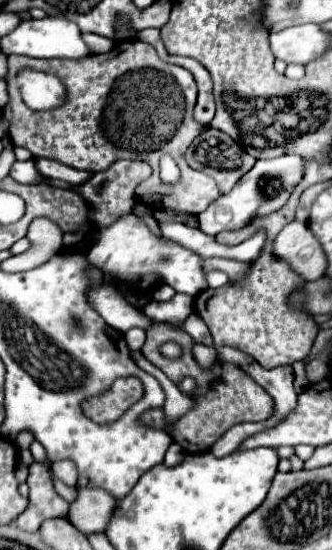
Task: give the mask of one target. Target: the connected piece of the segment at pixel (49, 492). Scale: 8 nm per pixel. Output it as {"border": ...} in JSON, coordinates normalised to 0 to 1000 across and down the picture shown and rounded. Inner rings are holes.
{"border":[[[96,840],[84,847],[84,884],[90,884],[90,916],[48,945],[48,956],[72,967],[108,967],[127,945],[157,938],[205,938],[211,916],[169,898],[157,880],[151,847],[139,840]]]}

